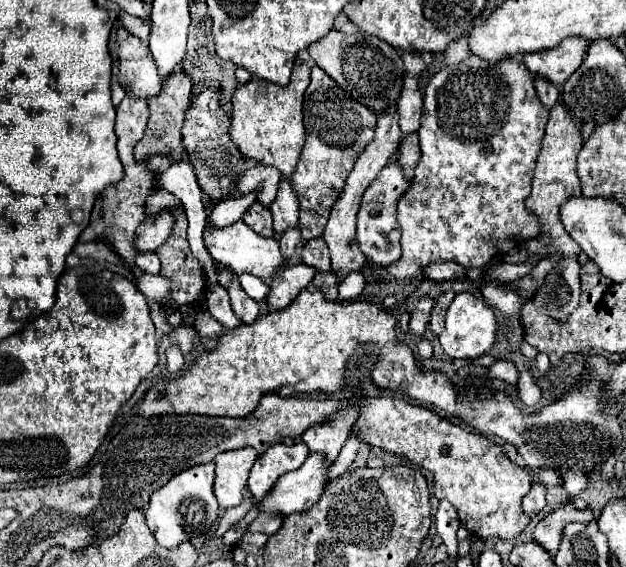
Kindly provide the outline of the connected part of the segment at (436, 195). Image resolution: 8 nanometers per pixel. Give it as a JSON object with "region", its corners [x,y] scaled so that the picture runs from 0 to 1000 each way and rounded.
{"region":[[[749,101],[733,115],[714,115],[688,139],[676,171],[679,189],[669,228],[673,280],[663,298],[660,330],[634,365],[644,404],[644,453],[625,471],[596,473],[602,485],[628,492],[666,489],[676,485],[676,467],[695,460],[727,460],[740,471],[768,474],[788,450],[807,450],[813,439],[829,436],[829,425],[867,411],[861,383],[839,362],[848,344],[851,298],[877,213],[877,196],[864,185],[851,143],[855,136],[842,129],[829,104],[778,115],[765,101]]]}

